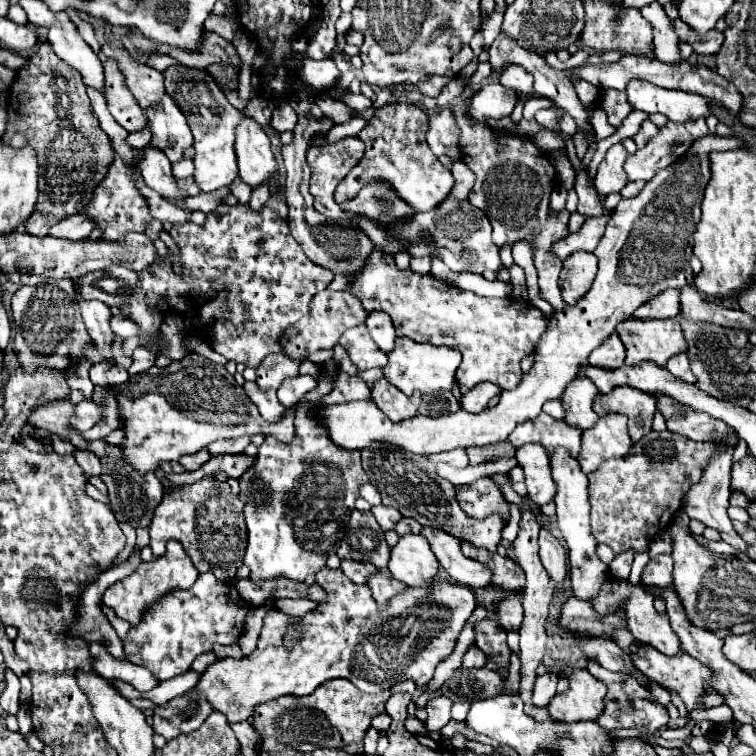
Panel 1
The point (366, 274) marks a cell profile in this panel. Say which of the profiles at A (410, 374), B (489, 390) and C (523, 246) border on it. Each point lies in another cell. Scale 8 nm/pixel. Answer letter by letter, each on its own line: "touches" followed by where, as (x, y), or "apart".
A: touches (438, 345)
B: touches (488, 381)
C: touches (537, 307)

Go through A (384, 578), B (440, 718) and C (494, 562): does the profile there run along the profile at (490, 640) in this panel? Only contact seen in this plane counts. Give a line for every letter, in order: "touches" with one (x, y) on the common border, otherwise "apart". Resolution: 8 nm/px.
A: apart
B: apart
C: apart

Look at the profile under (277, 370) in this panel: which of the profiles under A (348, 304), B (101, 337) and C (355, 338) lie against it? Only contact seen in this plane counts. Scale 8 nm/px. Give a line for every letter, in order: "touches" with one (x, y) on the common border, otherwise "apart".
A: touches (290, 357)
B: apart
C: apart

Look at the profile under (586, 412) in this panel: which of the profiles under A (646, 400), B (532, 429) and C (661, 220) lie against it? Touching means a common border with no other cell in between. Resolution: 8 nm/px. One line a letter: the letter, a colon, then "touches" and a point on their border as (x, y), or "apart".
A: touches (592, 406)
B: touches (571, 425)
C: touches (566, 386)

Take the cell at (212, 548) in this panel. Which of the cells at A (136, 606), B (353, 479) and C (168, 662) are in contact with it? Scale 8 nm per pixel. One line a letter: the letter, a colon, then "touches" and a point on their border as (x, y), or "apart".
A: touches (184, 551)
B: touches (245, 526)
C: touches (217, 577)

